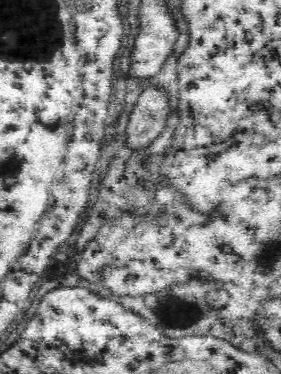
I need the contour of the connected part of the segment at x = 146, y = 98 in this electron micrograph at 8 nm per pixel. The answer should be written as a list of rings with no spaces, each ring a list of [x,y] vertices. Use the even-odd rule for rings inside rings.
[[[148,87],[139,96],[128,120],[128,148],[144,150],[164,130],[168,118],[168,95]]]

